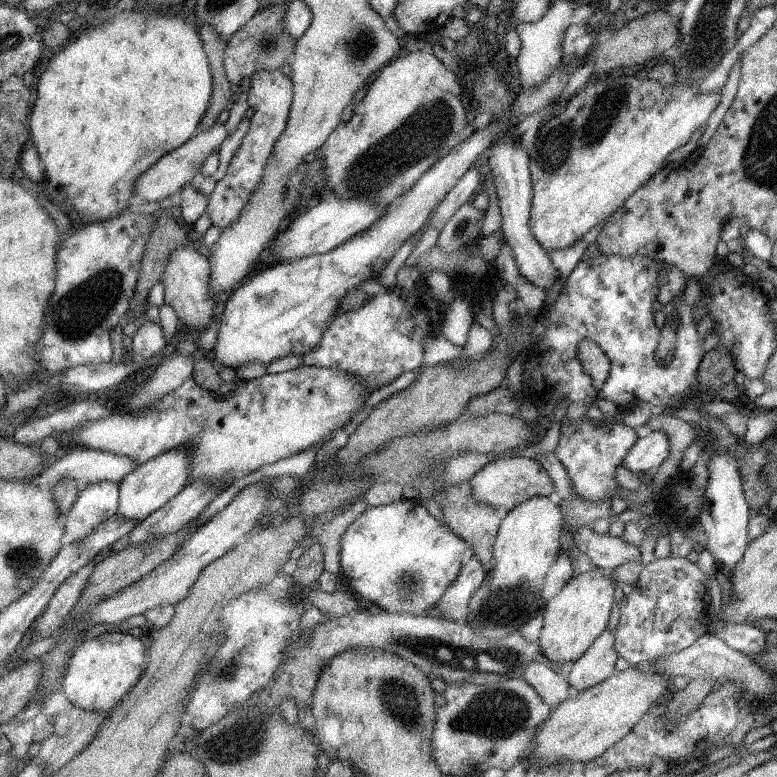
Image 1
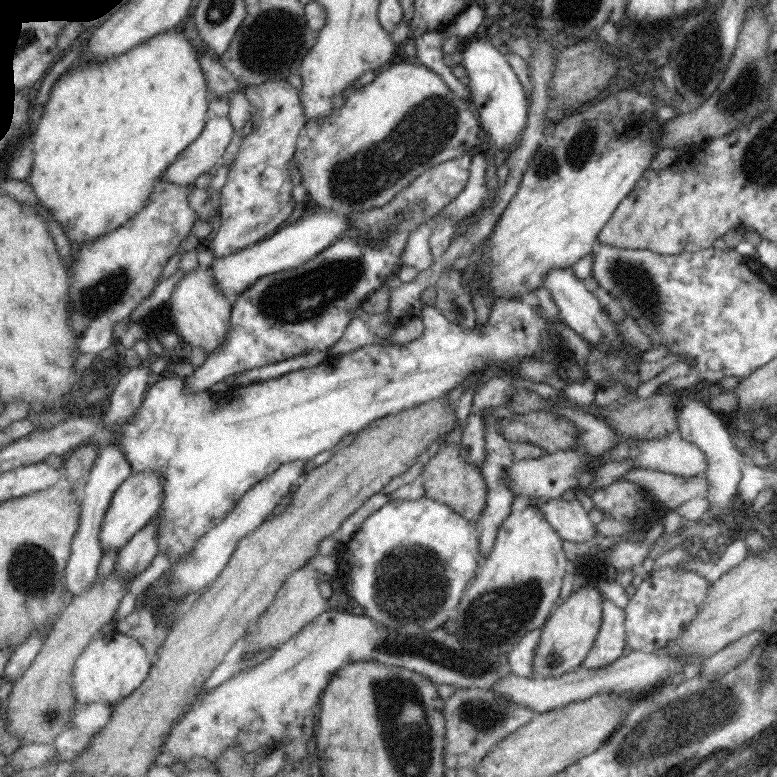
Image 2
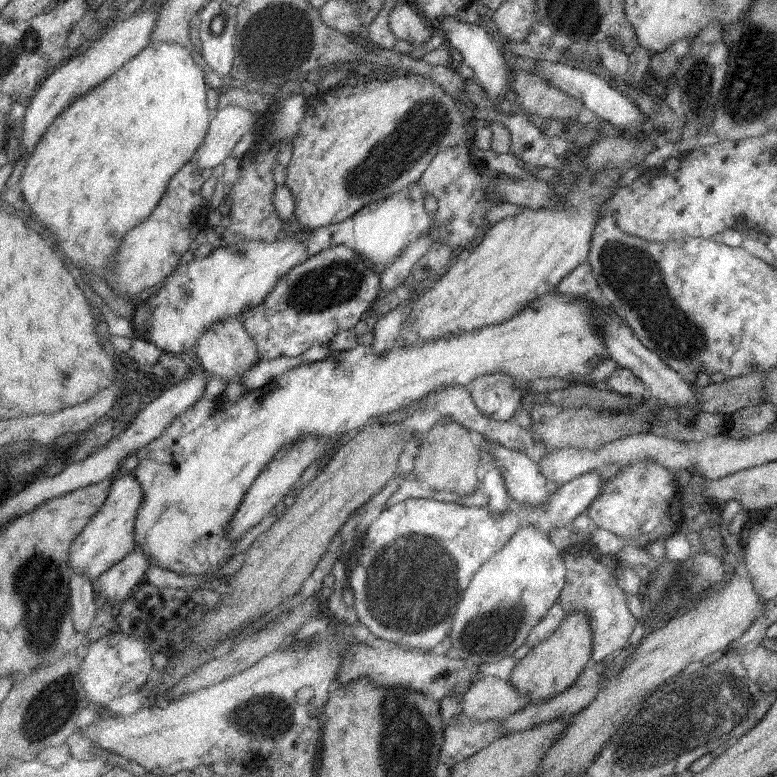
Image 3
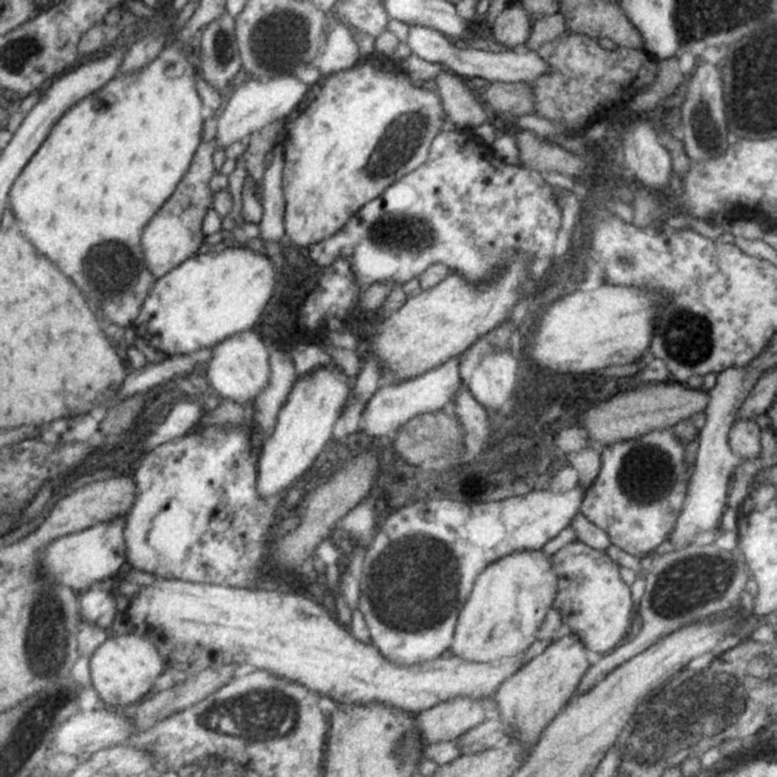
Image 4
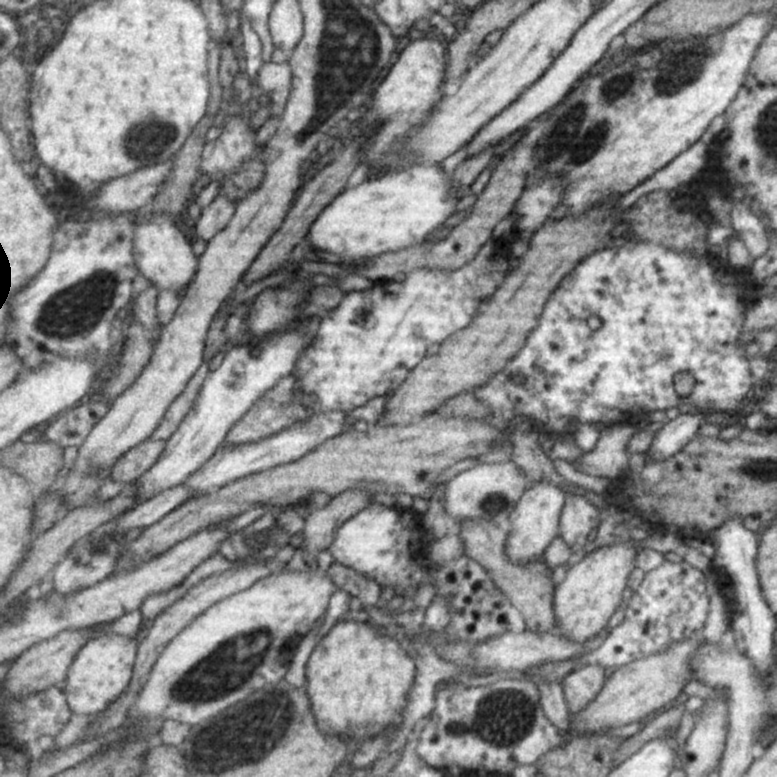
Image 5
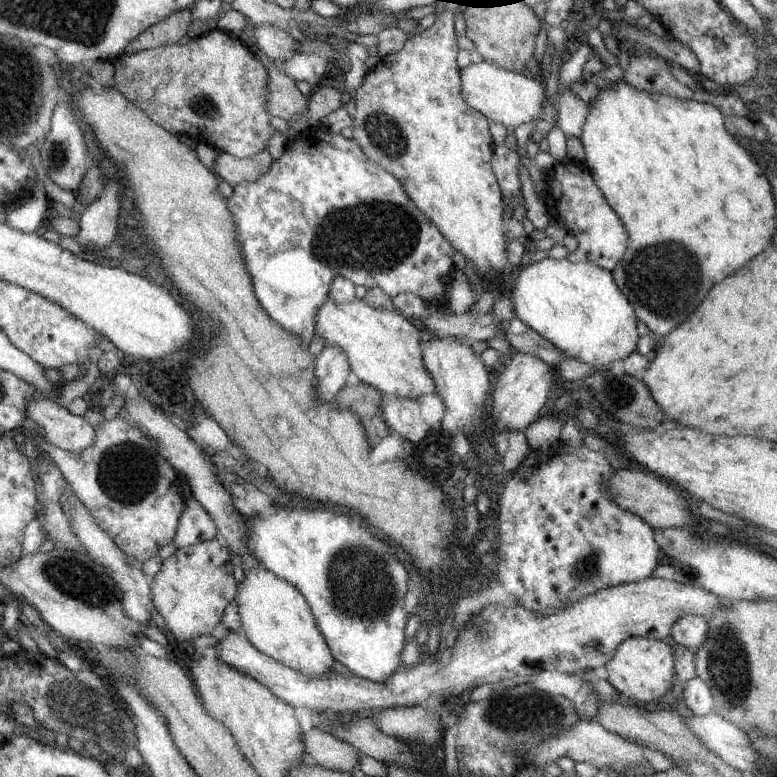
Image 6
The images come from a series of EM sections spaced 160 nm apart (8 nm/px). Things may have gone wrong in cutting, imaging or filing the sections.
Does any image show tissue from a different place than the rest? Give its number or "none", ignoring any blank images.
none

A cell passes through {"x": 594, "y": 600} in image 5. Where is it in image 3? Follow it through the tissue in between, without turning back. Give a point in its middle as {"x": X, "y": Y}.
{"x": 548, "y": 670}

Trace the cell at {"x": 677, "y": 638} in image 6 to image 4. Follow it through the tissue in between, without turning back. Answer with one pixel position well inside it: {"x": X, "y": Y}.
{"x": 99, "y": 606}

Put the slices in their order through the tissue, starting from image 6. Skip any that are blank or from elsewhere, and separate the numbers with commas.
6, 4, 3, 2, 1, 5

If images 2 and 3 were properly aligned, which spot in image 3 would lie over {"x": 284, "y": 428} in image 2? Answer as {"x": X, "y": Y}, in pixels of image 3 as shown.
{"x": 284, "y": 428}

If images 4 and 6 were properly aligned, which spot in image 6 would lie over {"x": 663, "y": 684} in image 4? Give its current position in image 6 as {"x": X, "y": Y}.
{"x": 113, "y": 684}

